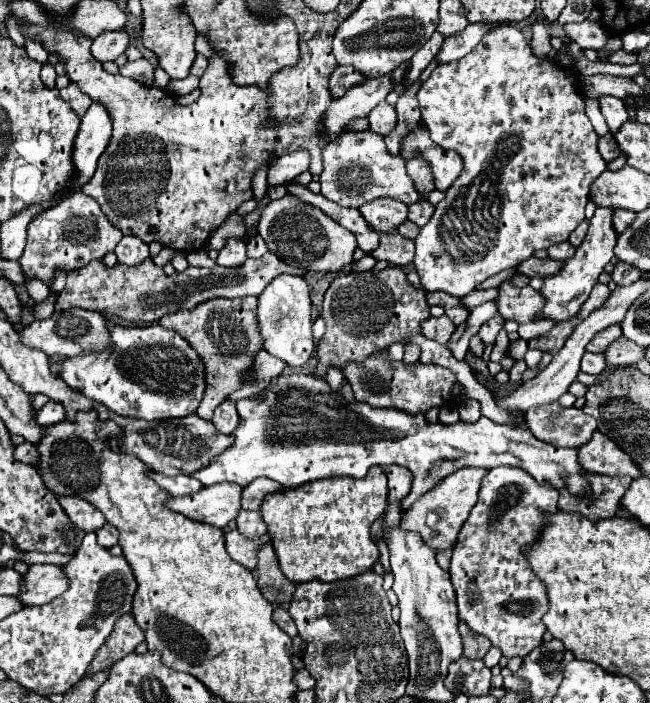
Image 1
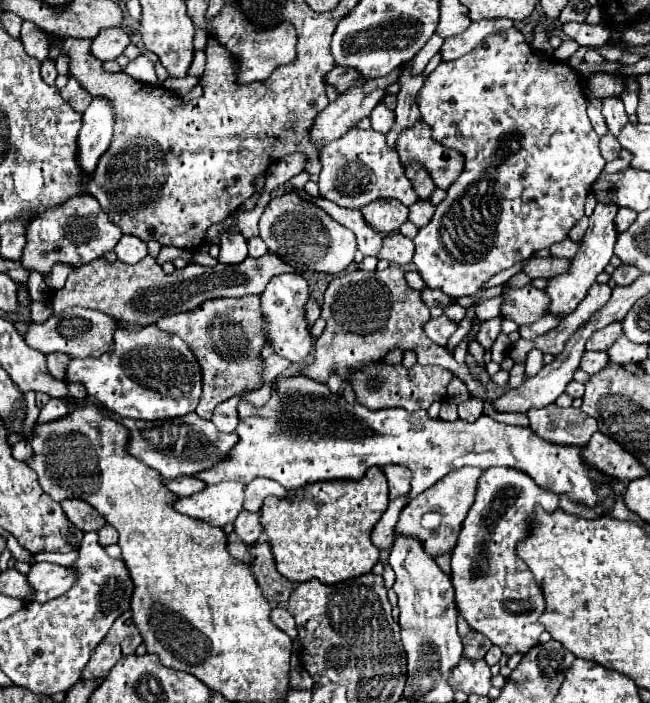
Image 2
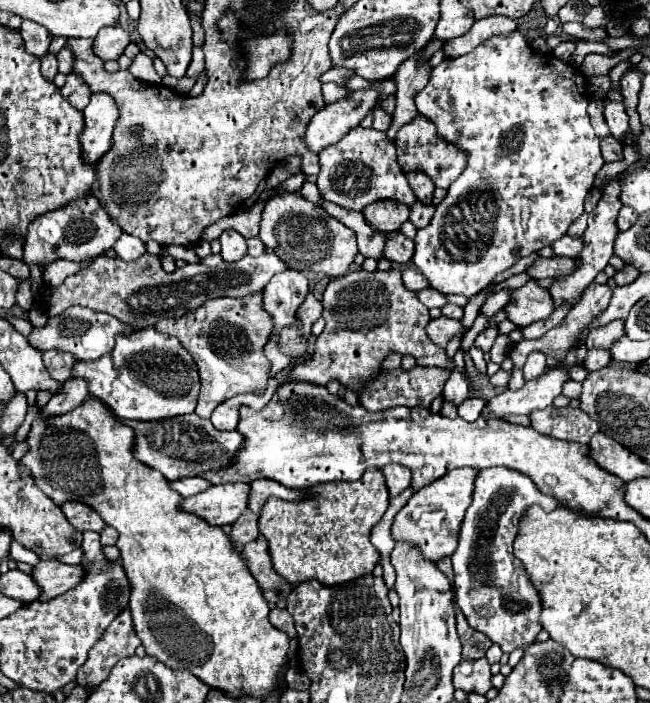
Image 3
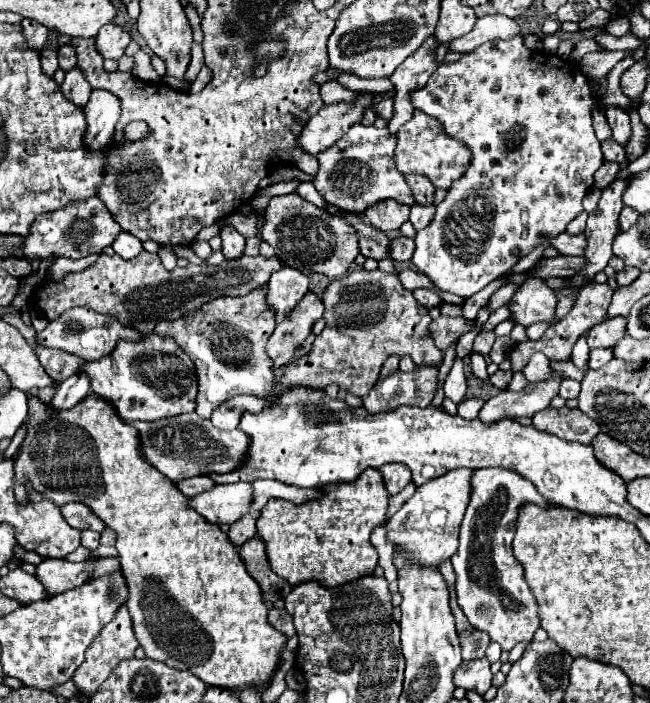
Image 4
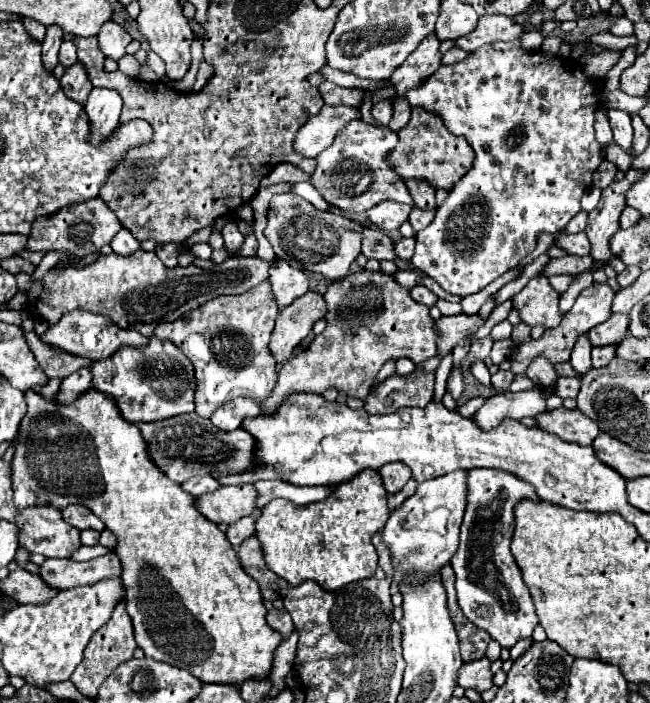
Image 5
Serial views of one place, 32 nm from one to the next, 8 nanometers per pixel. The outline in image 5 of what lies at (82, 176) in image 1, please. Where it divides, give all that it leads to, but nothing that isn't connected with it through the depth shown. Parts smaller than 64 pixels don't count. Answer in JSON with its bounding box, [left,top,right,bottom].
[84,88,122,142]

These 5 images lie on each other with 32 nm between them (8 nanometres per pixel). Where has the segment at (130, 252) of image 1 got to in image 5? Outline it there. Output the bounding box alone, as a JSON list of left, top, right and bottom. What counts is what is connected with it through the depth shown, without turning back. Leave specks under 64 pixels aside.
[112,228,140,254]

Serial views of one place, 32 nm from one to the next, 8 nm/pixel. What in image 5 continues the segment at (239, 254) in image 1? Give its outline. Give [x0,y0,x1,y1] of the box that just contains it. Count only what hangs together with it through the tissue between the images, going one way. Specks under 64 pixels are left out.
[222,220,244,252]

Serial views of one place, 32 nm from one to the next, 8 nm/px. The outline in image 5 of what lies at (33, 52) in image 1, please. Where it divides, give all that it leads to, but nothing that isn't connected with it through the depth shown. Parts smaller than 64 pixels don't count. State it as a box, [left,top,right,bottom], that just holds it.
[22,18,44,40]

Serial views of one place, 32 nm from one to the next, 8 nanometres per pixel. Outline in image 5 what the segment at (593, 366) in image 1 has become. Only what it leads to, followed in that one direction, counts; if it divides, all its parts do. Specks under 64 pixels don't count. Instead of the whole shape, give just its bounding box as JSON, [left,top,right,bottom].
[592,346,616,368]

